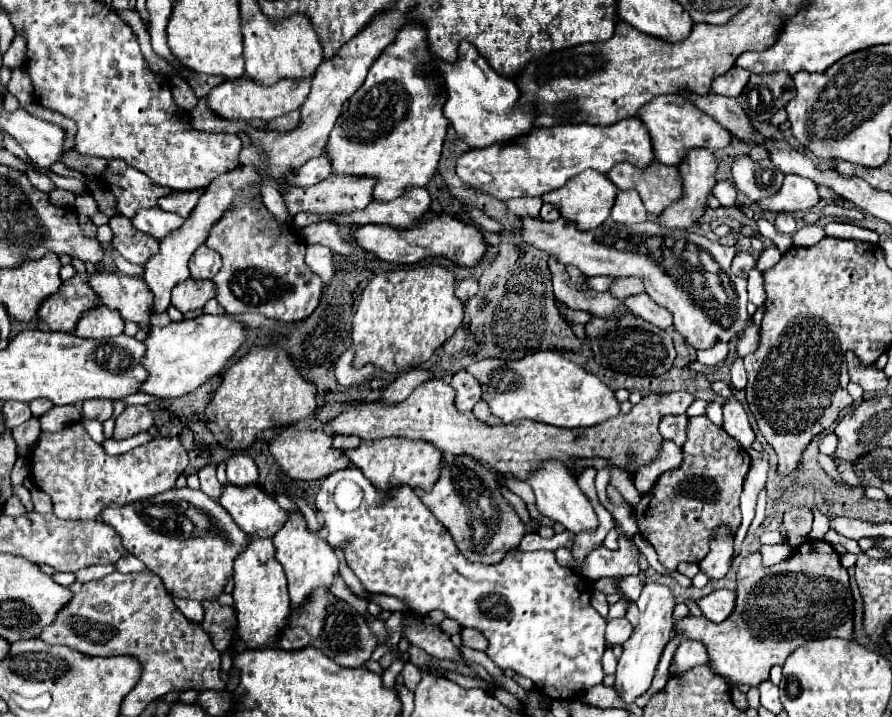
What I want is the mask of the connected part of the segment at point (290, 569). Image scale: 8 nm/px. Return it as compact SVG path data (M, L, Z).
M288 511L288 519L282 525L282 529L272 537L276 547L276 559L282 563L286 577L288 577L288 593L290 593L290 605L298 607L306 601L306 597L312 593L314 587L330 587L334 573L338 571L338 557L334 549L324 539L322 529L310 531L306 525L306 519L300 511Z

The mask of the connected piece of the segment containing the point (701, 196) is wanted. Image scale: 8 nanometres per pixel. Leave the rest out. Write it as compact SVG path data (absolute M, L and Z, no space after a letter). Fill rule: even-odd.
M694 147L686 151L686 157L682 159L682 163L678 165L680 177L682 177L682 197L678 201L674 201L674 205L668 205L658 217L656 223L666 227L666 229L690 229L692 225L696 225L706 209L708 209L708 197L712 195L712 189L716 185L716 171L718 171L718 161L714 157L714 153L710 149L702 149L702 147Z

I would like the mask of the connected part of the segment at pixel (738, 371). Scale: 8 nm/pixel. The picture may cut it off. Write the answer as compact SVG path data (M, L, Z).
M738 359L734 365L732 365L732 389L744 389L746 387L746 371L744 371L744 365L742 365L742 359Z

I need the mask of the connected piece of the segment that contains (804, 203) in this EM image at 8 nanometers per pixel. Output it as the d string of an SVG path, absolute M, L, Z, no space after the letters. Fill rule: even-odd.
M786 175L784 185L772 197L756 201L756 205L770 213L794 213L812 209L820 201L816 183L798 175Z

